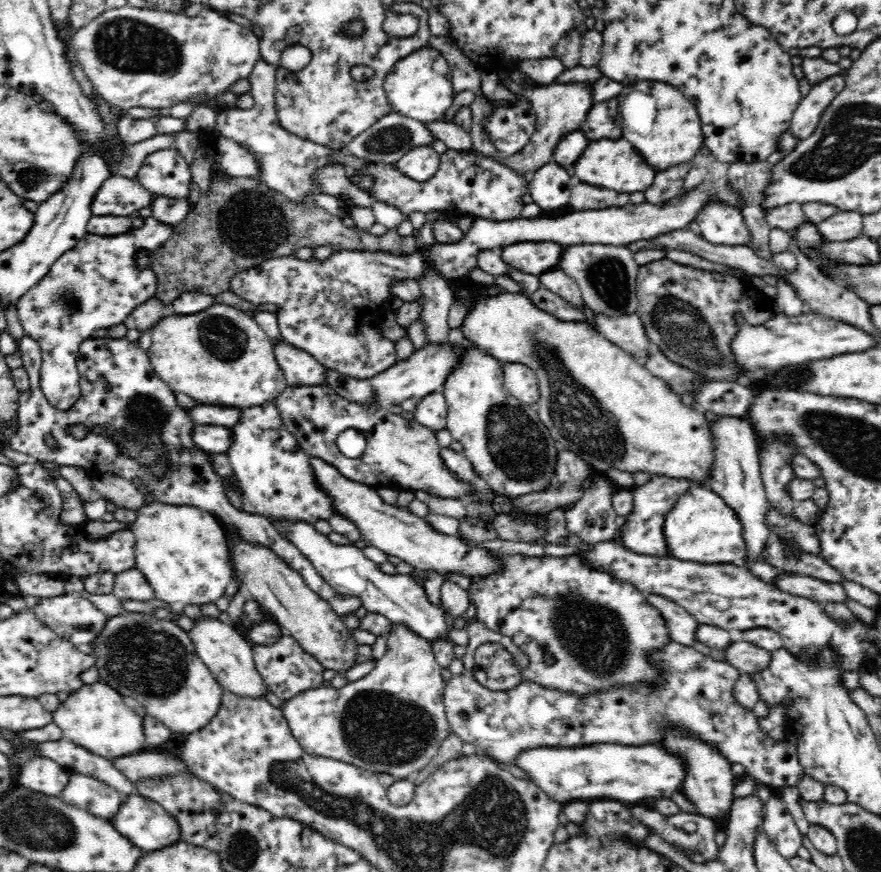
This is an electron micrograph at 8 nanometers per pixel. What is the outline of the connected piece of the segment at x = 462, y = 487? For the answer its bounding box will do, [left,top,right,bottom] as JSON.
[274,384,480,500]

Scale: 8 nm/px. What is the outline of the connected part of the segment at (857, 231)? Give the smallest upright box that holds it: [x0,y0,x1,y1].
[816,211,862,241]

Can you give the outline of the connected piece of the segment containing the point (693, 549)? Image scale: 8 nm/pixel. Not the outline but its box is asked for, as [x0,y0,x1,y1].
[664,485,746,566]

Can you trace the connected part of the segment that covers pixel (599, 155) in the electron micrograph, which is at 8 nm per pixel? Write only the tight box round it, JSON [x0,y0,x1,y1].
[573,139,657,194]

